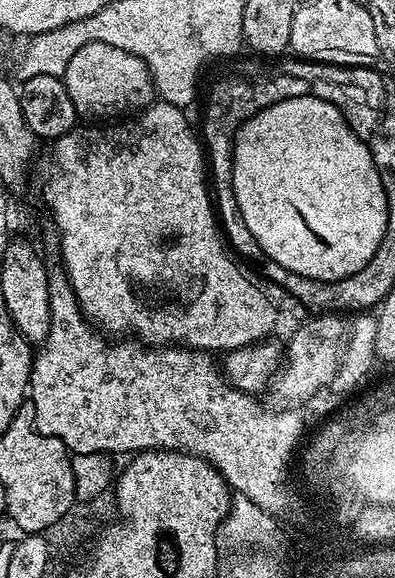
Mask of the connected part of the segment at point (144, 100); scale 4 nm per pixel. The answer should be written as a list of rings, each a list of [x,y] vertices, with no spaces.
[[[86,43],[86,47],[80,48],[70,59],[62,80],[77,114],[84,116],[85,113],[88,119],[135,115],[141,109],[147,109],[154,100],[152,76],[146,63],[130,55],[130,51],[110,47],[110,43]]]

